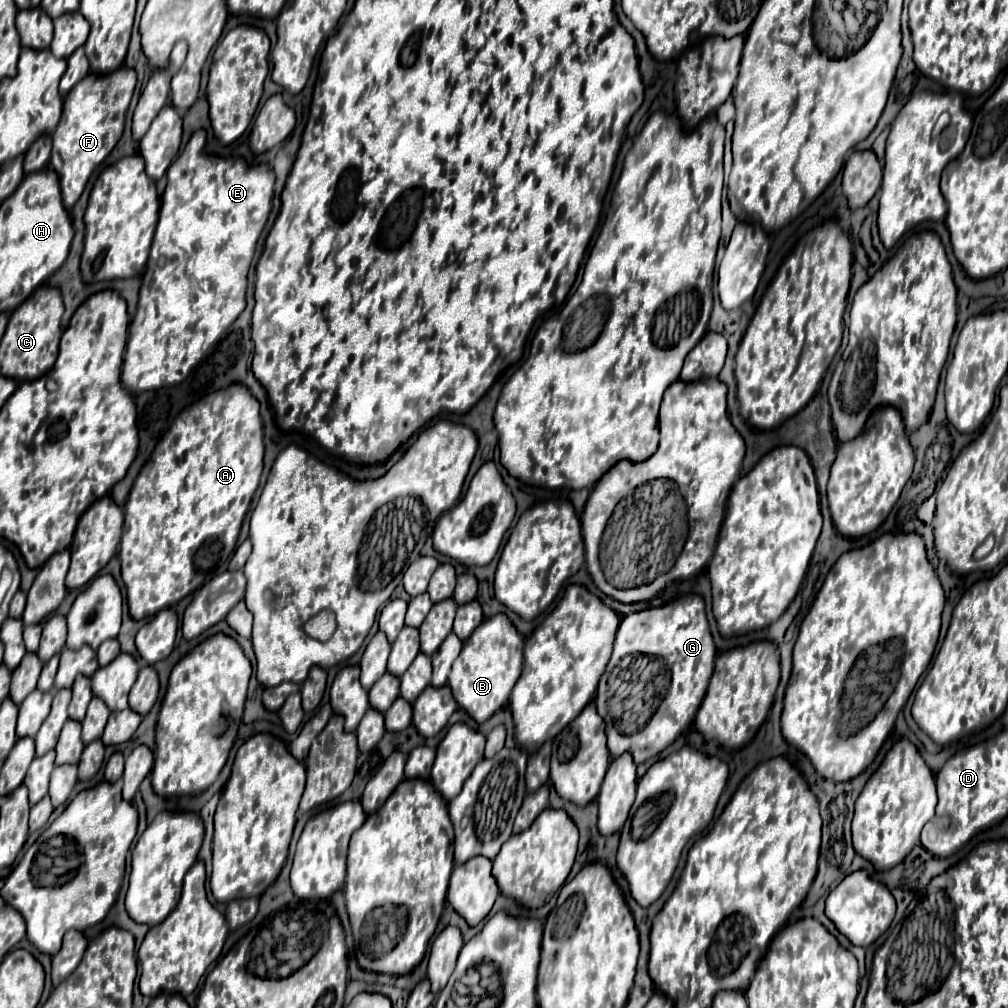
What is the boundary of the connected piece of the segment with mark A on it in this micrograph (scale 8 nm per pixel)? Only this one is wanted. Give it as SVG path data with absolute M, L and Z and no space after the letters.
M235 382L227 388L221 388L213 394L207 394L207 396L187 406L179 414L179 422L173 422L171 428L167 430L167 434L159 440L159 444L155 446L151 458L145 462L139 476L135 478L133 488L129 492L129 500L125 502L125 524L123 524L123 533L119 545L119 560L121 562L121 577L127 590L129 612L135 620L155 616L159 610L171 608L181 598L185 598L189 592L199 588L213 574L213 570L217 568L219 562L229 560L229 556L235 550L235 542L237 542L243 518L245 518L245 514L249 510L249 504L253 500L253 494L259 486L261 470L263 470L263 422L261 422L261 416L259 416L259 402L253 398L253 394L249 392L247 386Z

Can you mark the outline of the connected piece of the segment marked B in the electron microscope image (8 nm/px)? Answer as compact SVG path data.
M497 614L481 622L477 630L465 640L461 654L453 662L449 674L449 688L461 708L465 708L479 724L509 702L509 694L521 676L523 666L523 638L505 614Z

